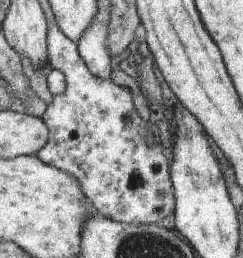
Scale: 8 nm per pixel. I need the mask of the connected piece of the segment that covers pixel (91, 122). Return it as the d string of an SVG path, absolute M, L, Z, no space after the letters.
M56 20L48 26L49 69L59 69L66 76L67 90L53 98L44 114L49 127L49 142L37 156L45 163L68 172L81 184L85 196L103 216L122 223L158 224L174 208L173 186L168 180L168 164L171 158L164 158L158 139L153 146L146 144L146 122L140 118L129 88L118 86L110 79L100 79L85 64L79 44L70 39L59 28Z

